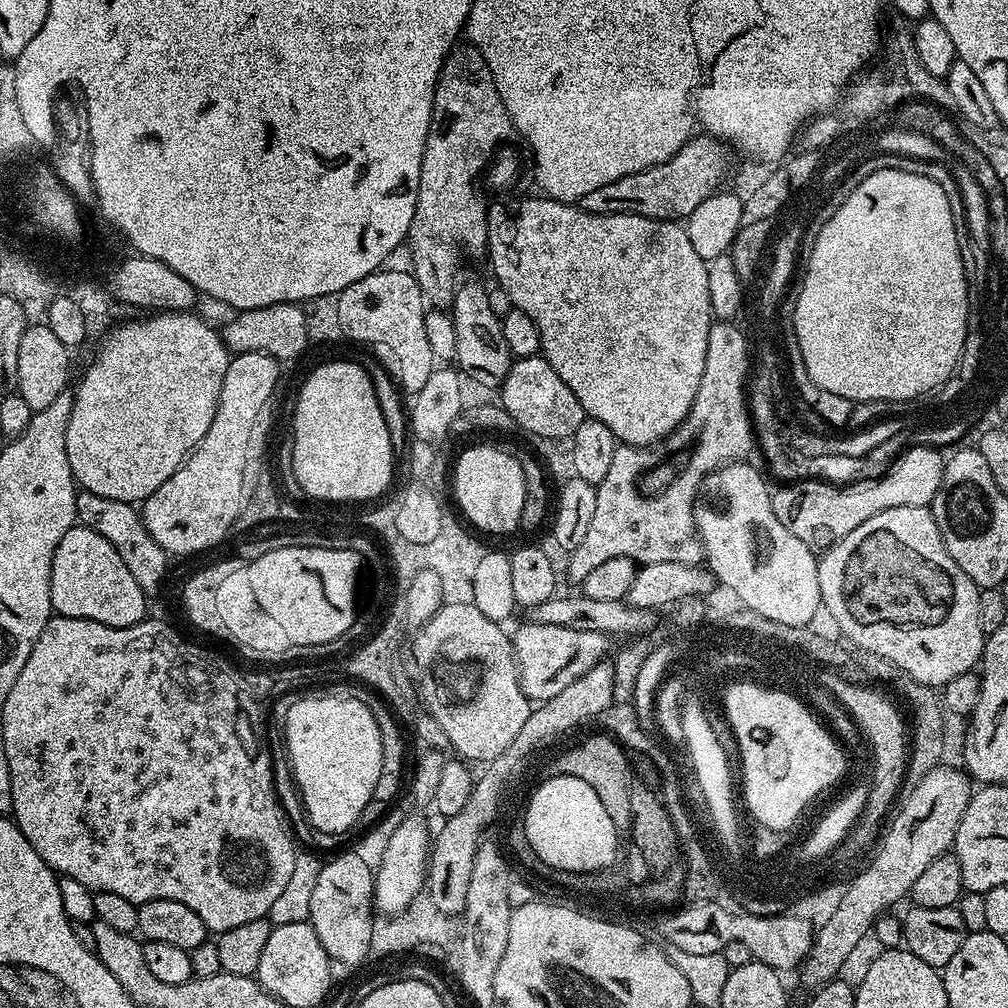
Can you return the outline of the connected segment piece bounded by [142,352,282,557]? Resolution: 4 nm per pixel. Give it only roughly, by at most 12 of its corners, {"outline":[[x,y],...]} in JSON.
{"outline":[[237,352],[214,422],[143,501],[173,557],[222,543],[242,498],[250,429],[281,365]]}

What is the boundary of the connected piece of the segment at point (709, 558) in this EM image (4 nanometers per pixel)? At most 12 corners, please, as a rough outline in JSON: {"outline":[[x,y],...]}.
{"outline":[[748,462],[700,484],[706,567],[763,618],[822,608],[817,553]]}

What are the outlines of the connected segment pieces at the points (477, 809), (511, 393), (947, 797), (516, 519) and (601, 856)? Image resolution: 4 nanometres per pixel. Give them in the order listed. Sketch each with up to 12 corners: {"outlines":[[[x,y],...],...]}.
{"outlines":[[[595,664],[529,711],[504,753],[430,840],[426,896],[459,917],[508,775],[539,744],[614,704],[617,665]],[[540,354],[513,359],[498,395],[517,429],[572,437],[585,418]],[[941,764],[891,817],[872,861],[798,969],[829,984],[934,858],[972,793]],[[511,451],[457,458],[456,500],[484,532],[520,528],[526,482]],[[542,779],[522,815],[549,870],[612,861],[585,784]]]}

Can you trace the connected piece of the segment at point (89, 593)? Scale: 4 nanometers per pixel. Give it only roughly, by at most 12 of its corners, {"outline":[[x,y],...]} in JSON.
{"outline":[[83,526],[51,563],[52,609],[139,624],[146,593],[118,550]]}

